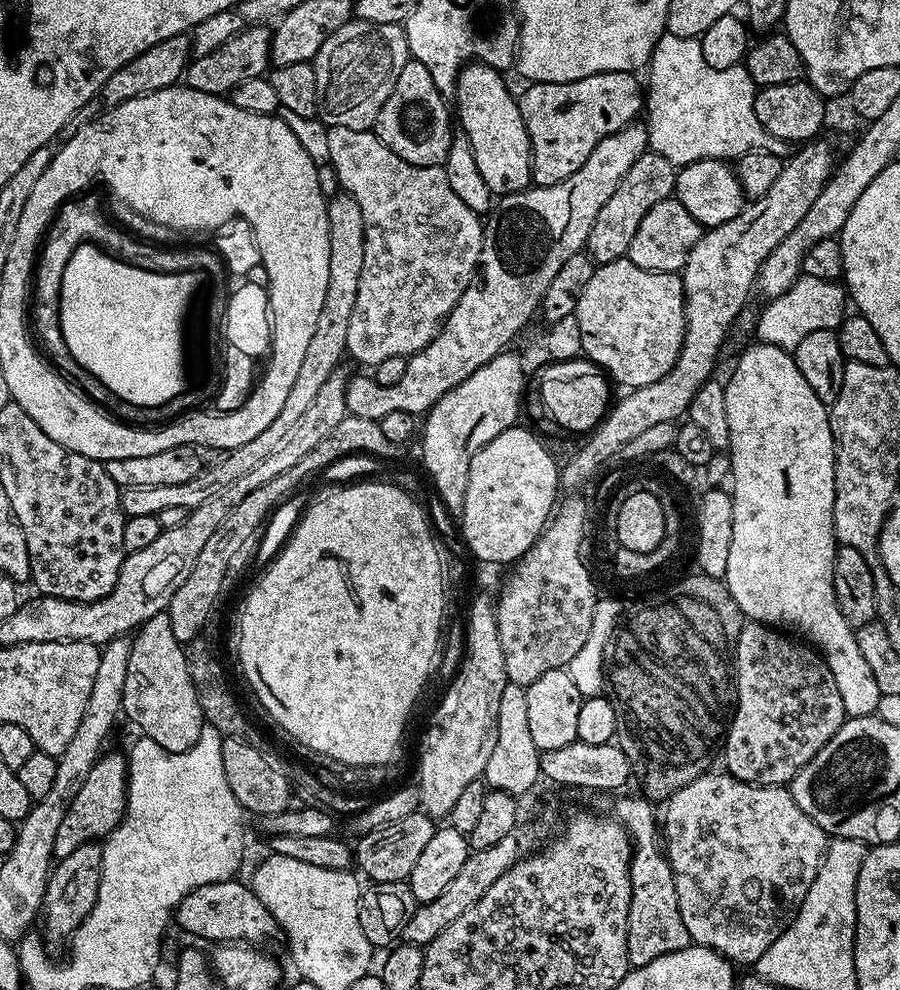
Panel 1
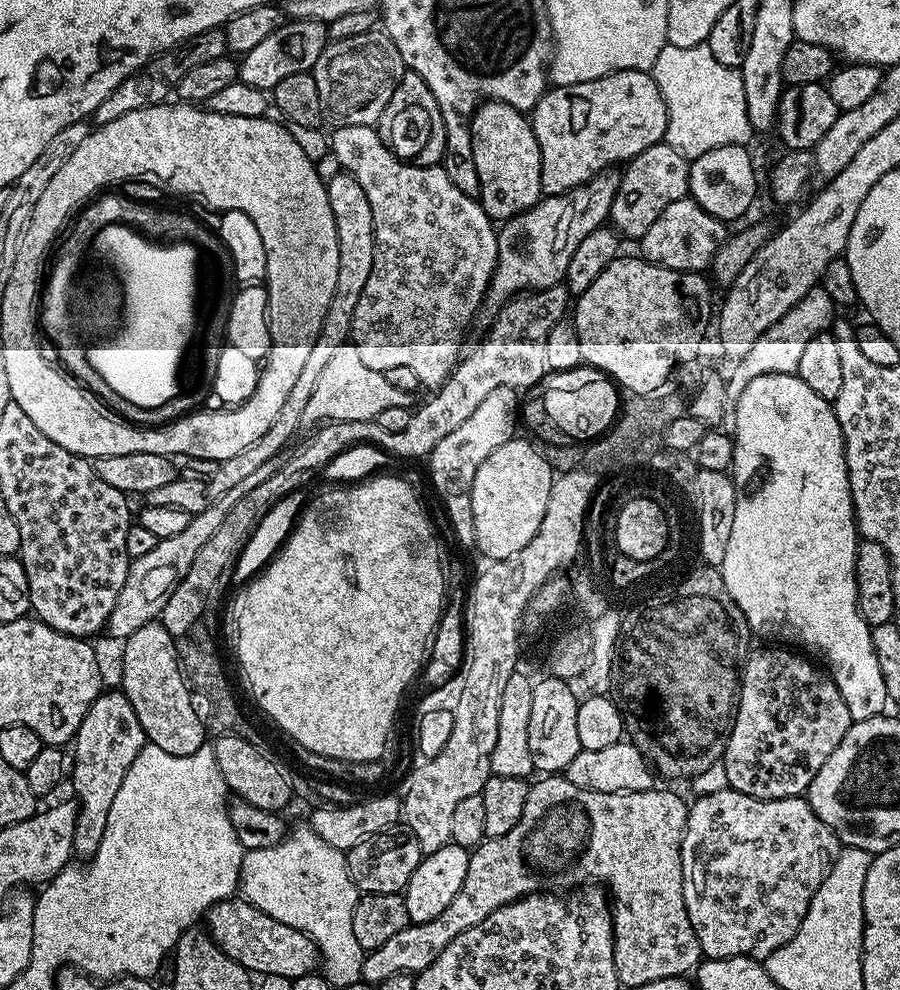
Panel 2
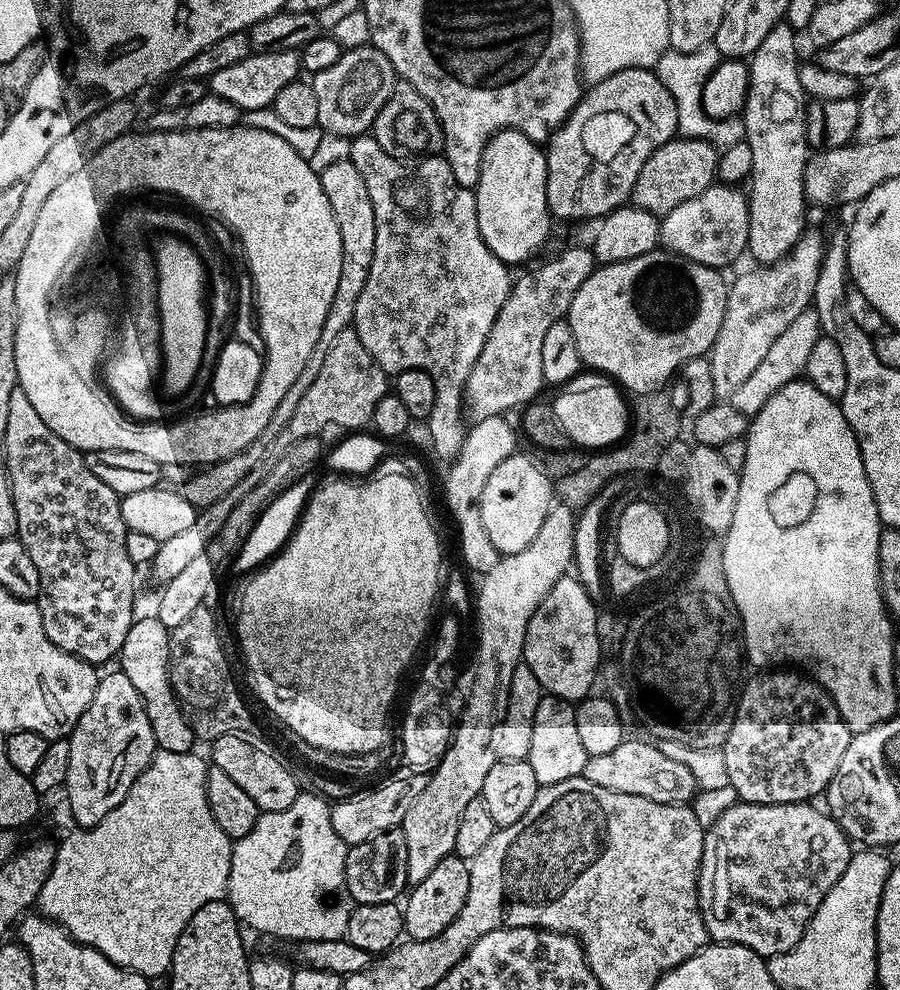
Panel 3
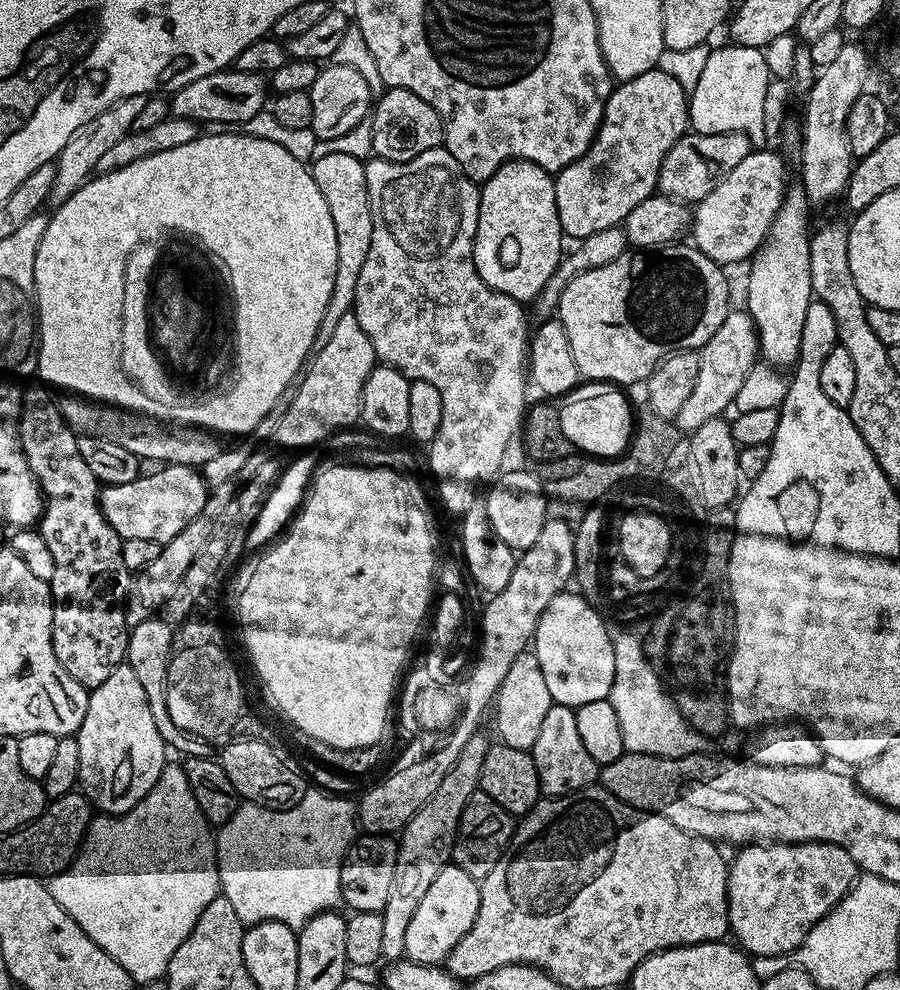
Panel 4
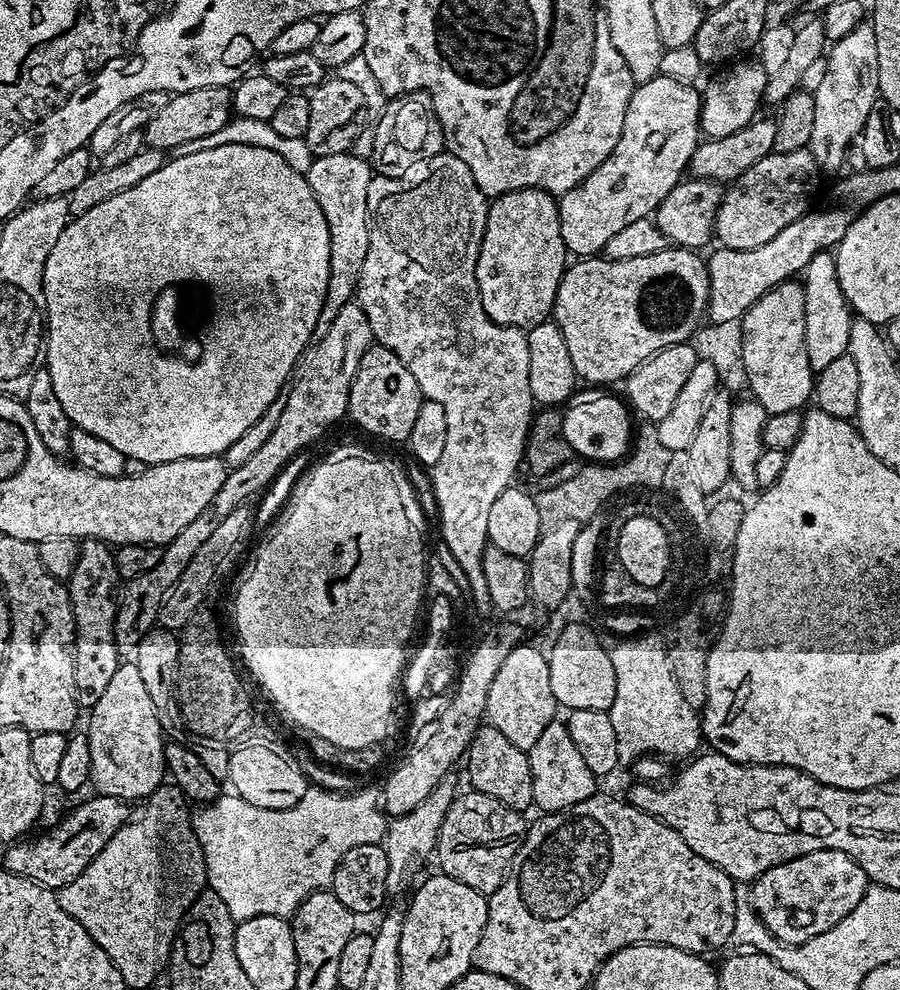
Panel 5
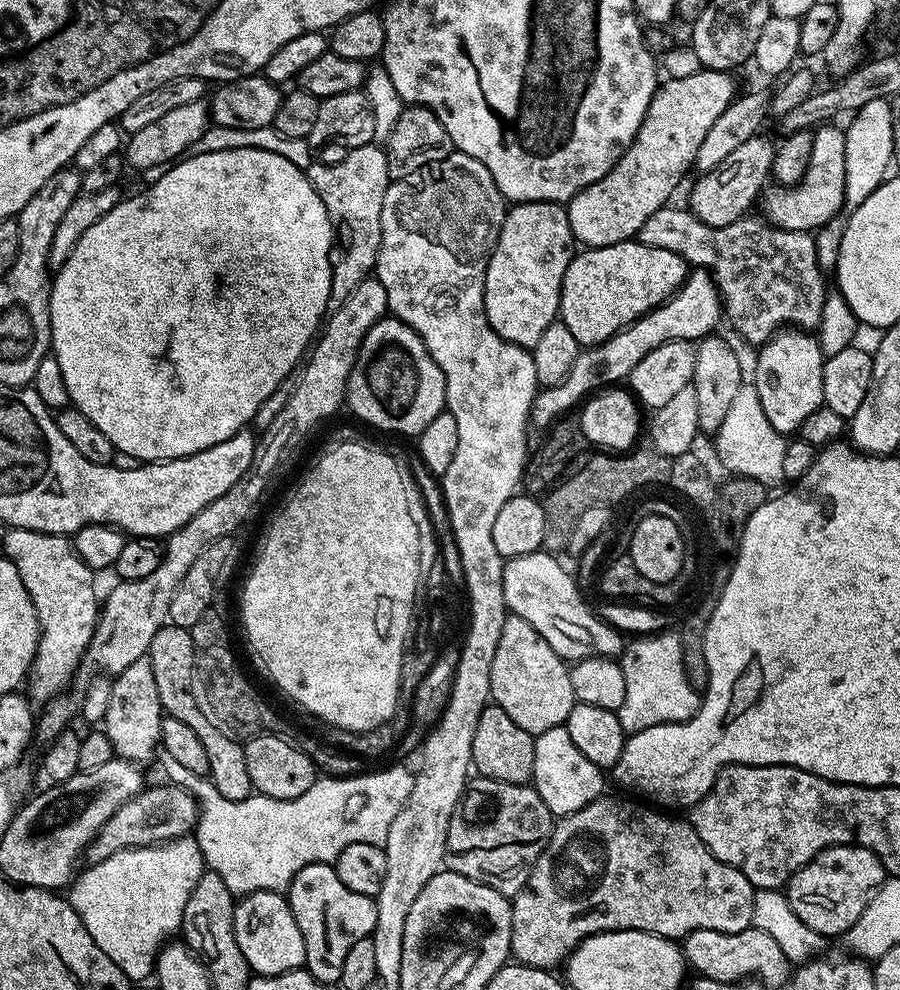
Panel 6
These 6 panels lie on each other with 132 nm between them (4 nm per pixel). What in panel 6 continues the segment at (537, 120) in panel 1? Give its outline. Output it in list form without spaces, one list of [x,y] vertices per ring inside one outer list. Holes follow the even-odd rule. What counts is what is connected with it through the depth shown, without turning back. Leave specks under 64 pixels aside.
[[[705,68],[699,72],[690,74],[689,77],[671,77],[665,79],[657,87],[654,98],[650,102],[650,106],[646,110],[646,118],[642,122],[642,126],[638,130],[638,134],[634,138],[634,142],[630,142],[630,146],[622,154],[622,158],[616,163],[610,171],[608,171],[605,176],[598,178],[598,182],[594,182],[590,186],[586,186],[582,189],[578,195],[573,196],[571,200],[567,201],[566,207],[568,210],[568,217],[570,218],[570,230],[572,231],[573,241],[577,245],[583,246],[585,249],[589,248],[601,248],[602,246],[614,246],[618,242],[623,240],[633,239],[640,231],[642,226],[646,222],[646,218],[650,218],[650,214],[654,214],[654,210],[665,207],[669,203],[668,200],[672,196],[672,191],[680,184],[680,179],[689,171],[693,171],[696,155],[698,154],[698,146],[702,146],[702,141],[706,139],[706,134],[710,131],[710,126],[714,126],[715,120],[718,119],[718,114],[722,114],[722,110],[726,110],[726,106],[730,106],[733,100],[736,99],[738,95],[738,89],[736,89],[735,75],[731,71],[717,72],[714,69]]]

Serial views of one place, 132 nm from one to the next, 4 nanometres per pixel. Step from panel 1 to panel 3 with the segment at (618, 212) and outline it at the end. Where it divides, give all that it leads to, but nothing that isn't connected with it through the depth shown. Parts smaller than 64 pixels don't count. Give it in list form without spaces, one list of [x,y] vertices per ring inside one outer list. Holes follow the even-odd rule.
[[[673,138],[668,140],[642,166],[636,179],[636,185],[630,197],[635,207],[653,212],[658,217],[664,217],[674,206],[686,202],[686,198],[698,198],[702,190],[717,183],[717,172],[722,152],[717,145],[709,140],[694,140],[691,138]]]

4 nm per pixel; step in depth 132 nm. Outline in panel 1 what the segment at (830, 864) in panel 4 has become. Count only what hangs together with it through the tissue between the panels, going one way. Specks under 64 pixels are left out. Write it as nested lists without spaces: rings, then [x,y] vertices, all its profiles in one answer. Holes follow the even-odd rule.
[[[709,770],[704,775],[694,778],[682,790],[678,790],[666,801],[665,812],[662,812],[662,840],[666,845],[666,855],[672,873],[676,875],[676,889],[678,890],[678,910],[682,910],[682,922],[686,922],[686,930],[690,934],[692,943],[701,944],[703,948],[713,948],[715,952],[720,952],[733,965],[748,964],[755,965],[762,954],[774,943],[800,913],[802,902],[818,874],[818,870],[824,861],[824,855],[828,852],[830,837],[827,832],[818,826],[818,822],[811,820],[798,806],[798,802],[792,797],[791,791],[784,786],[773,786],[770,784],[747,784],[744,780],[739,780],[728,775],[727,771]]]

